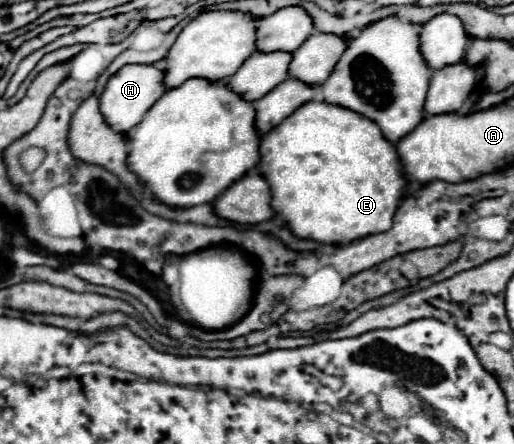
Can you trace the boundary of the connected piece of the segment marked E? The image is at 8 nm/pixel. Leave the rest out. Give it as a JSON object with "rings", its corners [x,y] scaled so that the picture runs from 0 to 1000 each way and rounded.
{"rings":[[[597,230],[508,311],[504,347],[504,392],[527,414],[527,468],[566,514],[570,532],[625,550],[667,550],[761,514],[792,410],[768,329],[745,311],[726,270],[636,230]]]}

